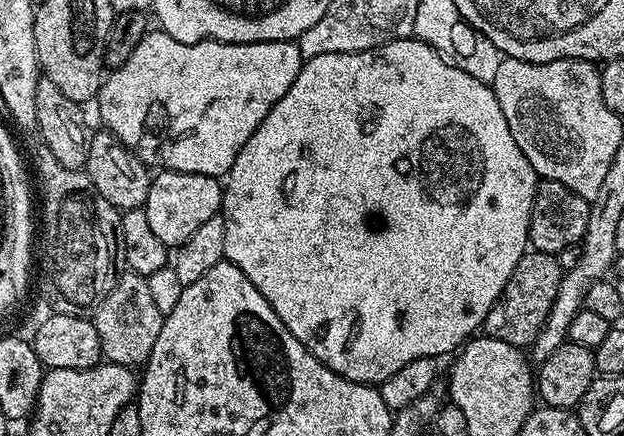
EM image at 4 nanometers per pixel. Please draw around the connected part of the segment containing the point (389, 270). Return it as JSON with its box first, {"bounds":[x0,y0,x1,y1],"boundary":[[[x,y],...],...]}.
{"bounds":[222,37,537,385],"boundary":[[[409,37],[392,39],[369,51],[322,53],[322,57],[301,62],[298,77],[286,89],[286,97],[266,113],[262,125],[254,129],[250,141],[234,157],[234,165],[222,187],[226,225],[224,259],[238,265],[250,277],[254,289],[266,297],[282,325],[322,365],[355,383],[379,385],[386,377],[398,373],[402,365],[410,365],[410,361],[451,356],[483,328],[486,313],[490,313],[503,293],[510,273],[514,273],[514,265],[529,250],[528,230],[537,182],[536,171],[526,161],[526,153],[518,149],[518,141],[514,141],[514,133],[510,133],[510,125],[502,117],[502,105],[498,105],[491,86],[450,65],[430,45]]]}

